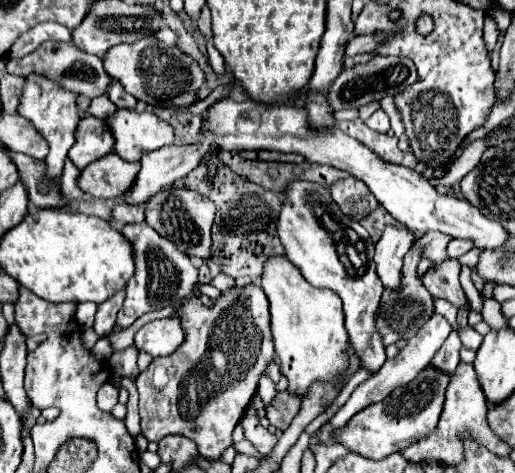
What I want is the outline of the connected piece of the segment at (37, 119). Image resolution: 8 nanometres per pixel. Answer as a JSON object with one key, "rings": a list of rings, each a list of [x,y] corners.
{"rings":[[[32,74],[32,76],[26,78],[26,86],[24,86],[24,92],[22,92],[22,98],[20,98],[20,106],[18,106],[18,114],[24,116],[26,120],[30,120],[34,124],[34,128],[42,134],[42,138],[48,142],[50,152],[44,158],[46,174],[38,184],[38,190],[42,194],[46,194],[46,192],[50,192],[52,186],[56,186],[58,178],[62,176],[66,154],[74,144],[74,130],[76,130],[76,124],[80,120],[78,108],[76,108],[76,94],[60,88],[58,84],[42,78],[42,76]]]}

